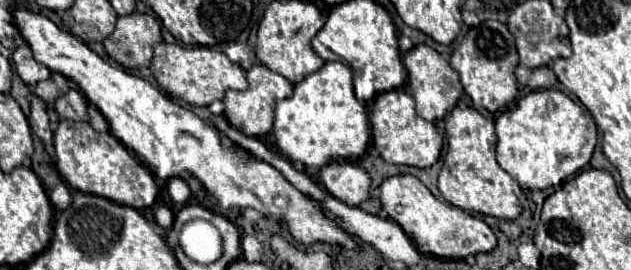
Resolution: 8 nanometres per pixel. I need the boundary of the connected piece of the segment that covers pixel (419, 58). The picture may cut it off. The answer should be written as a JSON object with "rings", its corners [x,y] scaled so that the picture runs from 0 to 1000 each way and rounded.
{"rings":[[[678,167],[653,174],[640,204],[637,226],[640,226],[640,248],[647,263],[647,307],[650,307],[650,344],[659,374],[659,419],[675,448],[694,448],[707,419],[713,419],[735,337],[729,315],[726,270],[713,248],[713,233],[707,219],[700,219],[697,196]]]}

